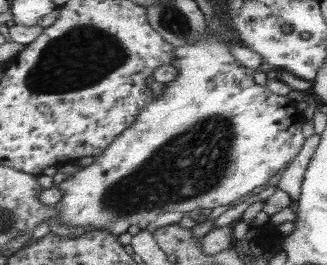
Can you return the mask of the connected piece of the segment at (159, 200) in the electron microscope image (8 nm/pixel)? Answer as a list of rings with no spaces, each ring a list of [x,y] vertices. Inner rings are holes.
[[[206,30],[204,37],[195,44],[175,47],[174,57],[171,59],[171,65],[178,68],[179,74],[175,80],[166,83],[166,89],[155,97],[135,119],[134,125],[131,125],[124,133],[117,137],[103,154],[94,157],[91,165],[79,170],[73,174],[72,178],[64,180],[60,183],[59,188],[65,193],[65,196],[60,200],[59,216],[57,221],[61,225],[67,227],[85,227],[85,229],[103,229],[111,223],[117,223],[119,219],[127,219],[131,225],[137,225],[141,221],[154,221],[157,216],[166,213],[167,211],[178,211],[180,213],[191,212],[199,207],[202,210],[209,211],[217,206],[227,206],[243,196],[247,196],[249,192],[253,192],[255,188],[265,185],[275,174],[279,174],[297,159],[299,153],[305,146],[307,136],[303,134],[303,122],[305,122],[305,114],[299,107],[299,102],[289,100],[287,96],[280,96],[271,92],[266,85],[262,85],[256,81],[254,74],[256,71],[252,68],[247,68],[231,54],[229,44],[219,40],[211,30]]]

